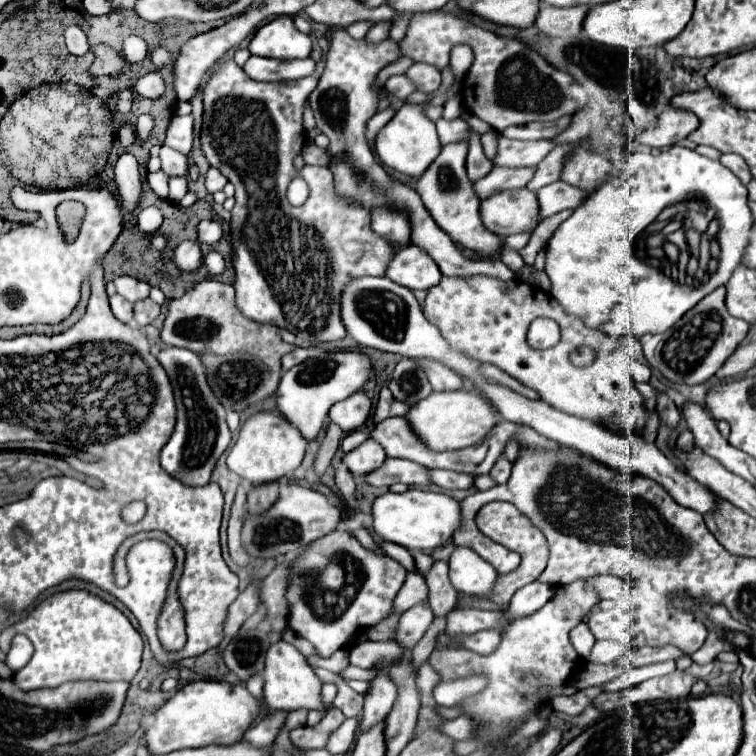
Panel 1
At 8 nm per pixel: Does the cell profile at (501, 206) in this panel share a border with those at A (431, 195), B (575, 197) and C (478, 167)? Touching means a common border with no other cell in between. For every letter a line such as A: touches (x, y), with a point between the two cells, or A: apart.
A: touches (484, 225)
B: touches (537, 207)
C: apart

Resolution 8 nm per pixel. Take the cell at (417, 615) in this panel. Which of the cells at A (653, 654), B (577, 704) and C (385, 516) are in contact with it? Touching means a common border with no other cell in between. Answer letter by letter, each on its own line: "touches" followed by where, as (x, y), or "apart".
A: apart
B: apart
C: apart

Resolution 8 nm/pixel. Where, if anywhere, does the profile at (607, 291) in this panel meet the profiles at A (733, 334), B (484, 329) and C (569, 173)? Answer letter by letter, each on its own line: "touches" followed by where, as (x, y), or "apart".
A: touches (684, 313)
B: touches (579, 317)
C: touches (604, 182)

